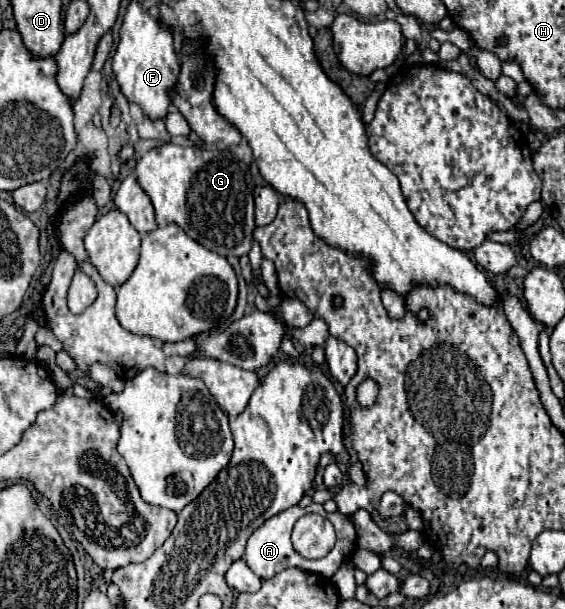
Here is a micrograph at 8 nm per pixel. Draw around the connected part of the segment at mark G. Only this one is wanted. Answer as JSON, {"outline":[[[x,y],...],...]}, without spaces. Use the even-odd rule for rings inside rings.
{"outline":[[[173,142],[161,144],[147,154],[143,154],[135,166],[137,180],[141,188],[149,194],[153,206],[155,206],[155,218],[159,226],[167,226],[171,222],[179,224],[185,234],[205,248],[221,254],[221,256],[243,256],[249,254],[253,244],[253,230],[255,230],[255,218],[253,218],[253,180],[249,166],[233,156],[231,152],[219,152],[219,150],[201,150],[197,146],[177,146]]]}

